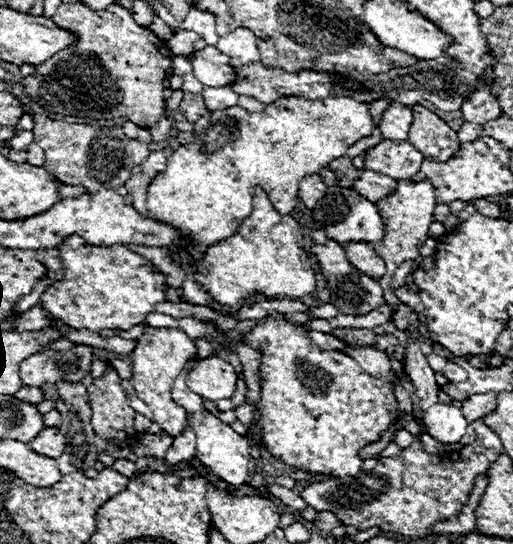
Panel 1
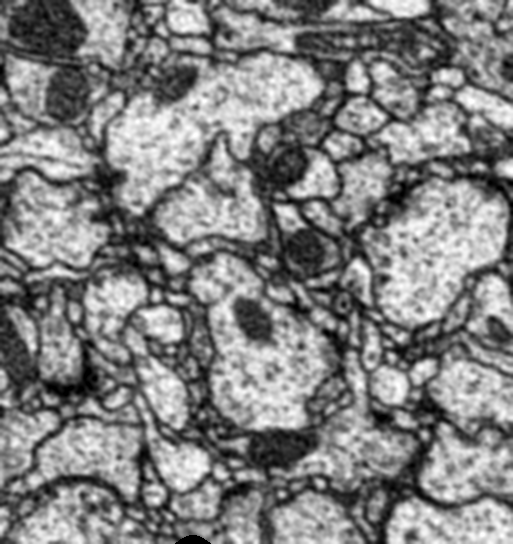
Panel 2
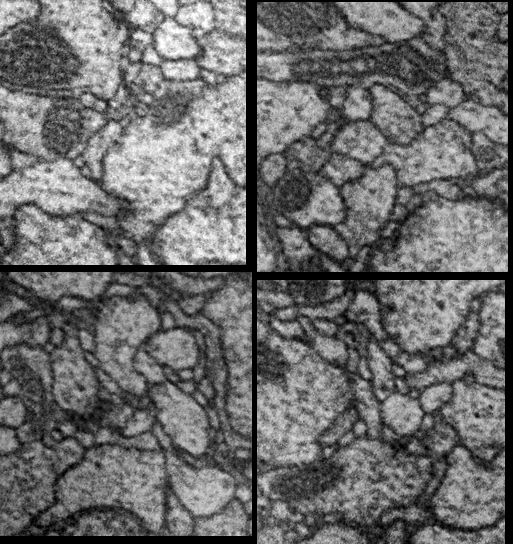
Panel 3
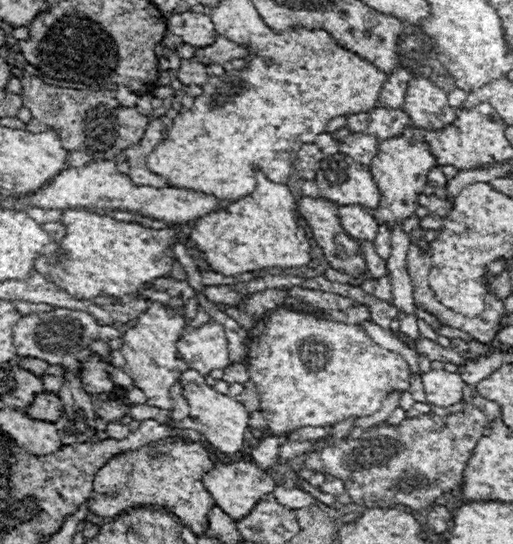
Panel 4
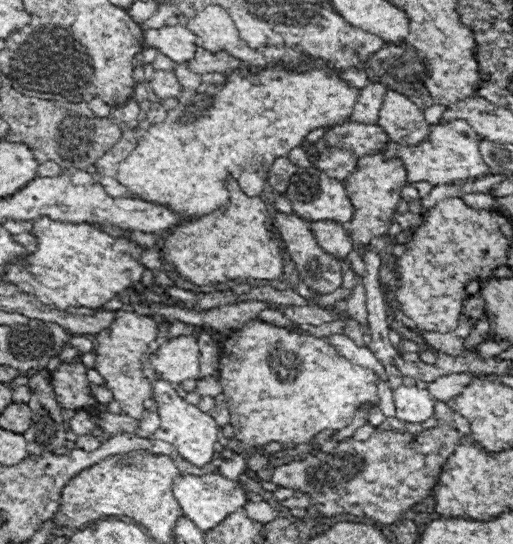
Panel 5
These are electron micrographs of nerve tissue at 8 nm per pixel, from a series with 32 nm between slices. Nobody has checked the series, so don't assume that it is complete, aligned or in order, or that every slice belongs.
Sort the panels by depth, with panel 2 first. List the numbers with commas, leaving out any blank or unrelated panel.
2, 3, 1, 5, 4

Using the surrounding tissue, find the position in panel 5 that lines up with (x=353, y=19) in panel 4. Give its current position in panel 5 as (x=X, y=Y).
(x=329, y=33)

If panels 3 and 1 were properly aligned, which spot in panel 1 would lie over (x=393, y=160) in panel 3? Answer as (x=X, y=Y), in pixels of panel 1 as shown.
(x=430, y=177)

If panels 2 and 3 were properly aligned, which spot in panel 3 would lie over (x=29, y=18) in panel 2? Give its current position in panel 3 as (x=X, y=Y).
(x=20, y=52)

